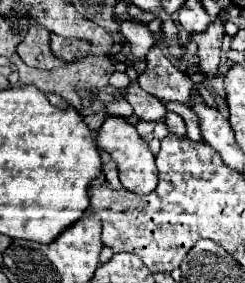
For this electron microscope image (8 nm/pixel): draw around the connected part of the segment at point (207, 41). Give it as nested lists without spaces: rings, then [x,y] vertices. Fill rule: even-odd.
[[[213,19],[205,31],[191,35],[191,41],[199,45],[199,59],[201,59],[201,69],[213,77],[219,67],[219,53],[221,53],[221,41],[225,35],[225,27],[221,19]]]

